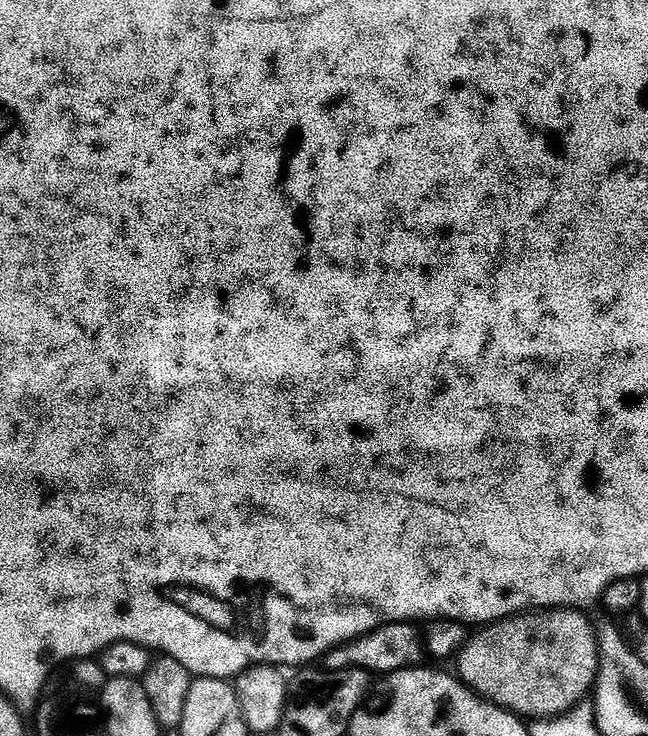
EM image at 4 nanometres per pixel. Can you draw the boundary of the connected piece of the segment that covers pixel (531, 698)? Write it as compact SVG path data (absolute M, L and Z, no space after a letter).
M570 608L529 610L481 627L465 639L464 647L454 660L455 671L477 696L521 718L563 716L577 707L587 692L589 695L595 689L596 673L600 670L598 632L584 615L583 611Z

